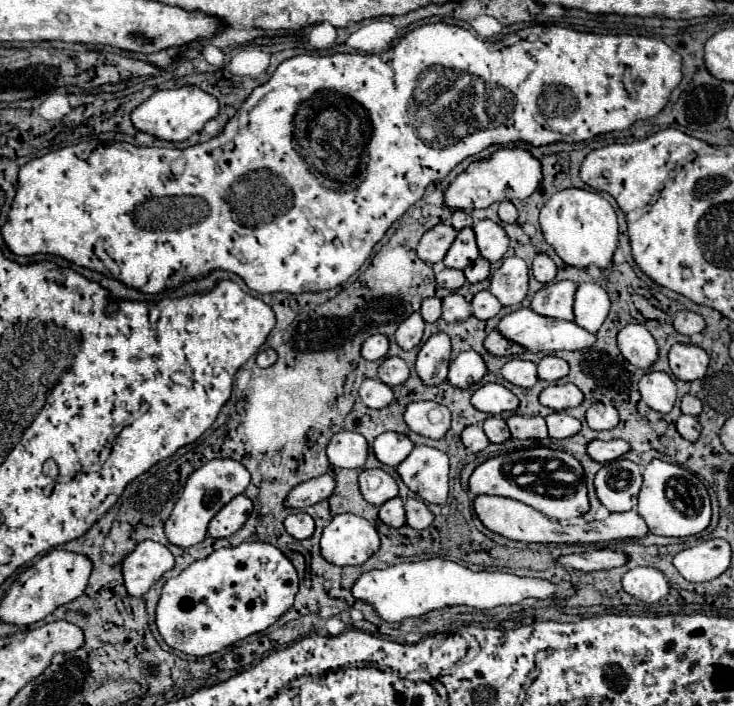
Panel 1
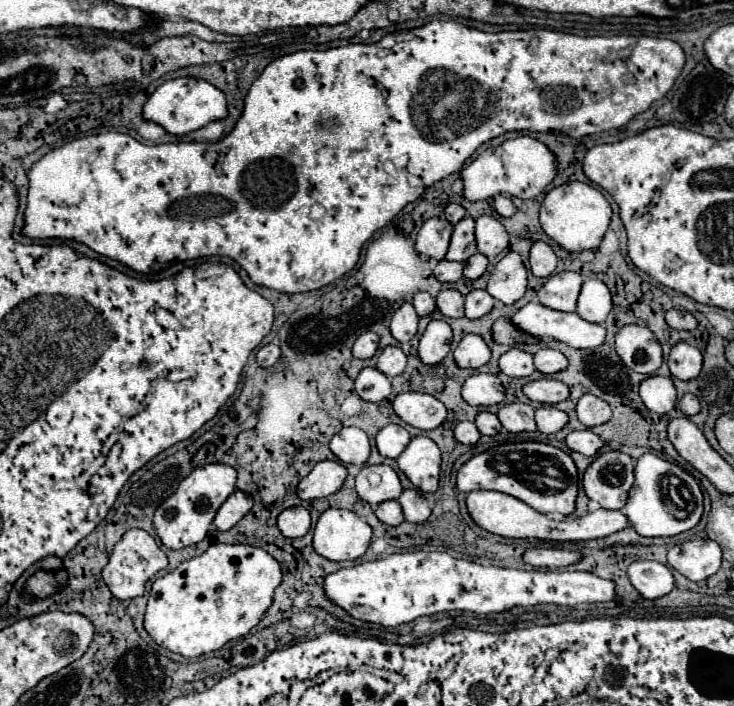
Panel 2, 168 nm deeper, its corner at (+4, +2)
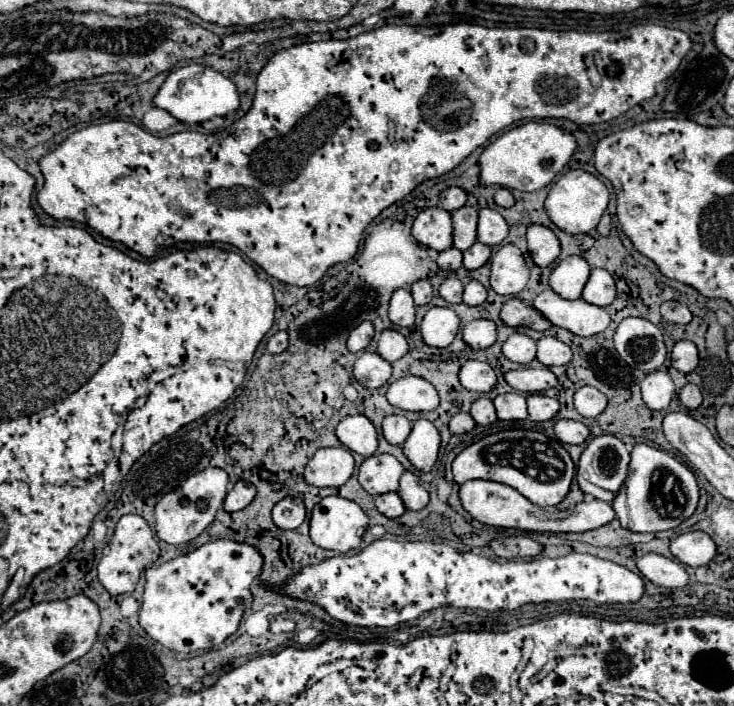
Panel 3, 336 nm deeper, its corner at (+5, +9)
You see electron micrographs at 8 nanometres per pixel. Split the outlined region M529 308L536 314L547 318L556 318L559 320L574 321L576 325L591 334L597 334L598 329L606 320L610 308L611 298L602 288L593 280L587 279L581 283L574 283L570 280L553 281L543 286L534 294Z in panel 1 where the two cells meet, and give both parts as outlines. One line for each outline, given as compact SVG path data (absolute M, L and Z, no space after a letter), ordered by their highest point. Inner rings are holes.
M590 279L577 283L573 302L573 321L576 325L591 334L597 334L610 308L611 298L606 289Z
M553 281L534 294L529 308L543 317L573 321L576 290L577 283L574 281Z

